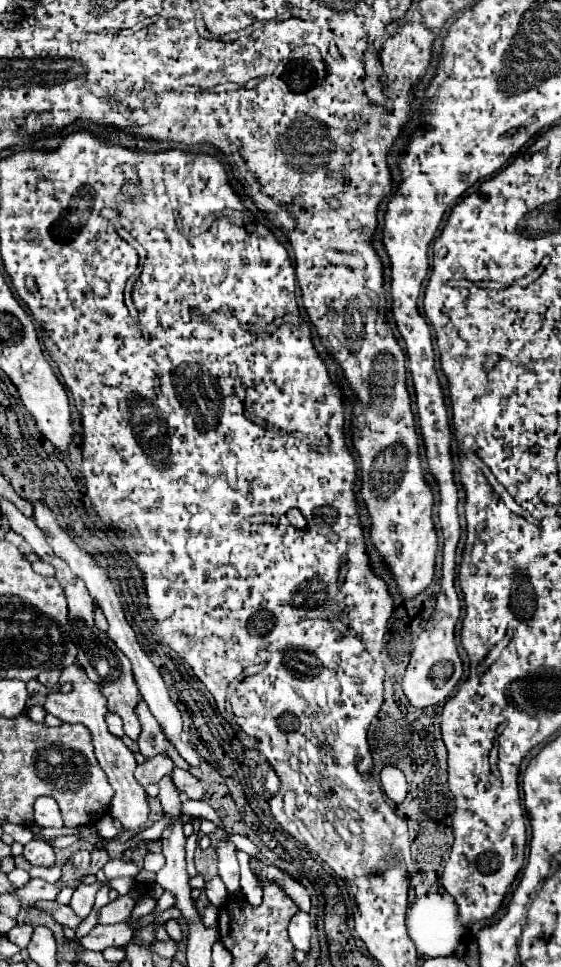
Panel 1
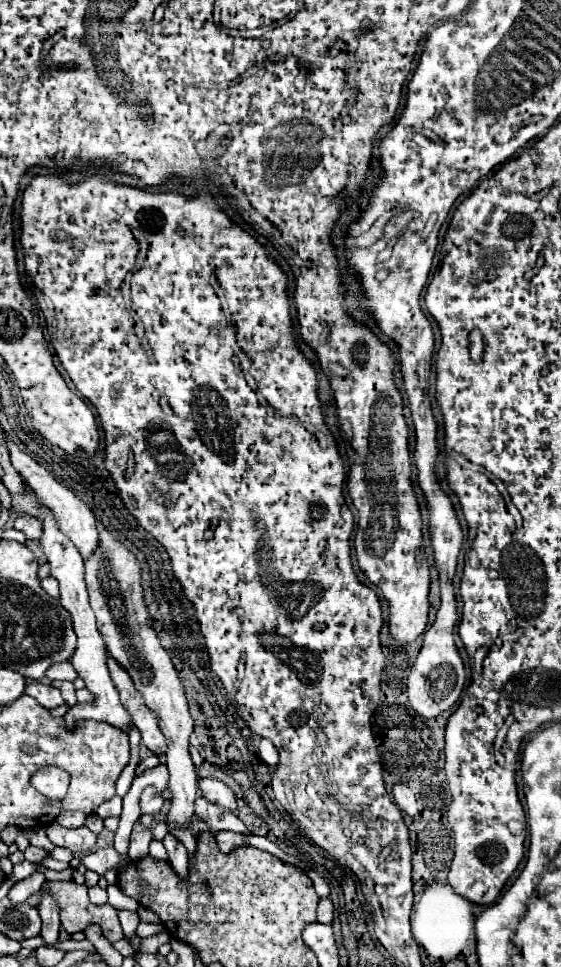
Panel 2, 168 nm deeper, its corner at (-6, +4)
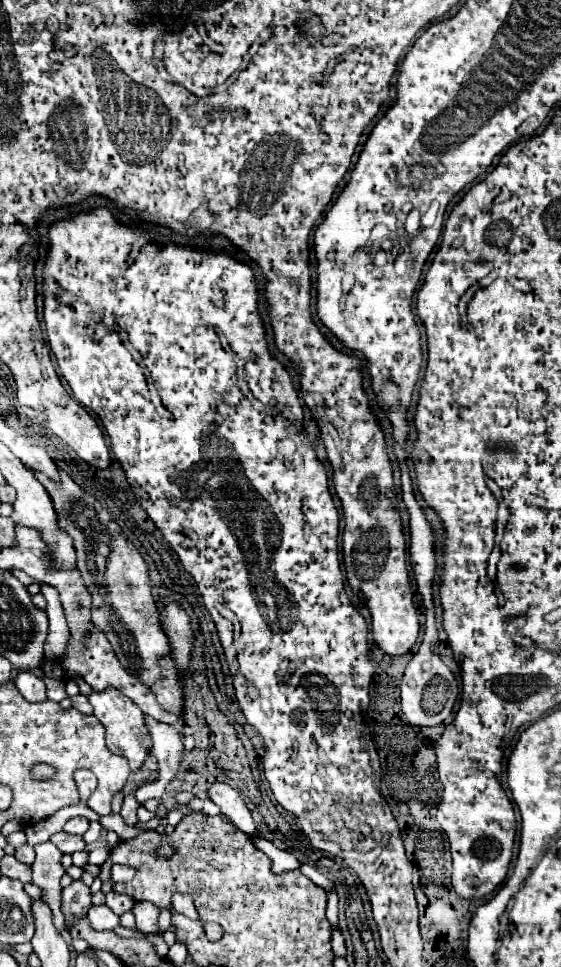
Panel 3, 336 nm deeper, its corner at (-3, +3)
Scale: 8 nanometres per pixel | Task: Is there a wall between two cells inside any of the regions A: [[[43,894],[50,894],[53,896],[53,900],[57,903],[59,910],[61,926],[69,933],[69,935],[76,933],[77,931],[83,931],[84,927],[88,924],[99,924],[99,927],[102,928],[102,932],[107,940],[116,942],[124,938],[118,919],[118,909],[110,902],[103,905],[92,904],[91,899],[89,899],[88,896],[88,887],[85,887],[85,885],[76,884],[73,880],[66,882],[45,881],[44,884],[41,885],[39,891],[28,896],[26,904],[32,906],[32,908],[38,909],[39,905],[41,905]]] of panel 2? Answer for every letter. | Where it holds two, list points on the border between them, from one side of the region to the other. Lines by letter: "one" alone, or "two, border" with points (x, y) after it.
A: one

